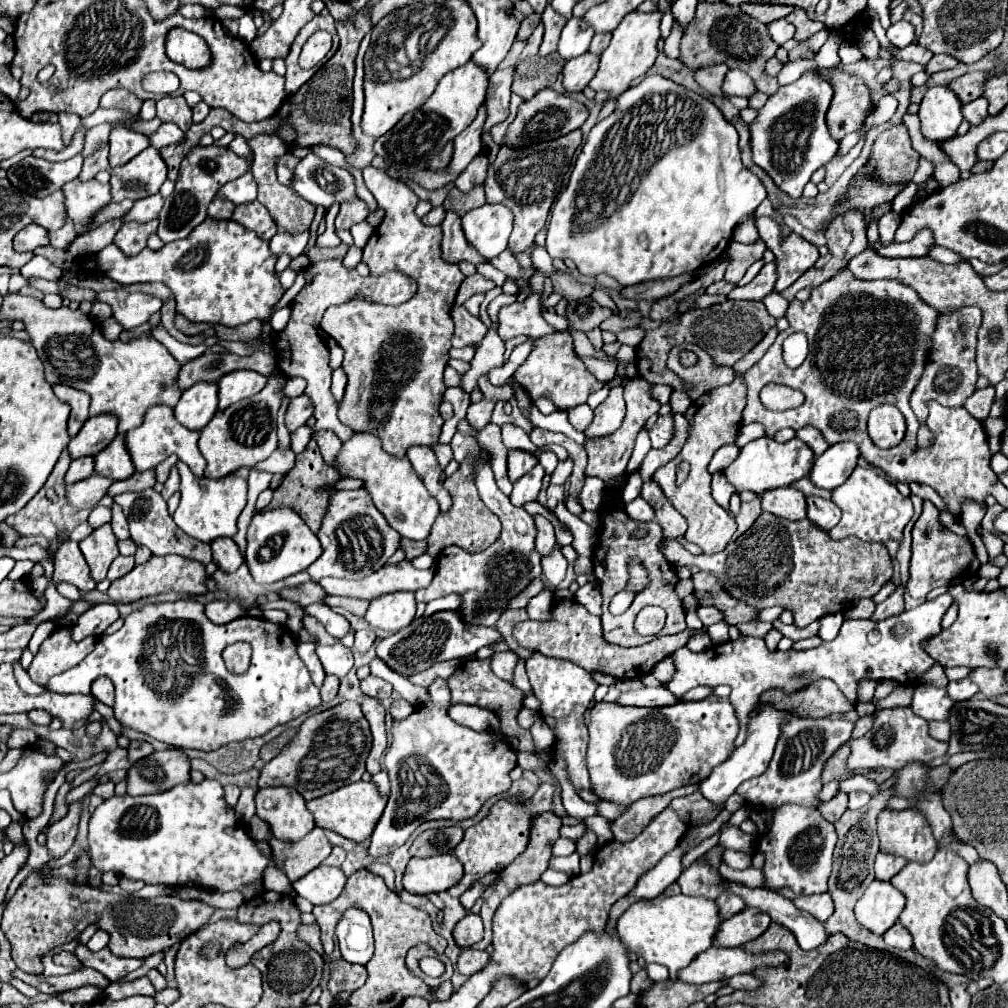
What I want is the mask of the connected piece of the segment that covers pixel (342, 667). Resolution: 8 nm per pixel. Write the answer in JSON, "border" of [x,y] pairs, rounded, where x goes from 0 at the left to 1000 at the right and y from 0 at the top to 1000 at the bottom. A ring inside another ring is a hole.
{"border":[[[314,639],[313,647],[324,669],[332,669],[334,673],[340,673],[350,663],[350,649],[340,639],[330,639],[330,641]]]}

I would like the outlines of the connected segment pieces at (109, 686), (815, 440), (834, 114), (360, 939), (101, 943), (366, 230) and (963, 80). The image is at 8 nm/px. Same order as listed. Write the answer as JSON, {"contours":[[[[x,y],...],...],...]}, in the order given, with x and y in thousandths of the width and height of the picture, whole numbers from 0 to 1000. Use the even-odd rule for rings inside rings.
{"contours":[[[[98,671],[98,673],[92,677],[92,681],[90,681],[90,688],[92,688],[98,696],[102,696],[102,698],[106,698],[106,700],[112,700],[114,685],[112,685],[112,677],[110,677],[108,673]]],[[[799,423],[799,425],[791,427],[791,435],[797,437],[809,448],[809,452],[814,452],[822,444],[822,440],[816,435],[816,431],[811,425],[807,425],[807,423]]],[[[834,67],[813,69],[811,73],[826,85],[826,99],[822,103],[818,119],[822,133],[828,139],[834,139],[842,131],[852,129],[856,119],[868,107],[868,103],[864,101],[864,89],[856,81],[856,77],[840,73]]],[[[354,901],[342,905],[338,917],[334,919],[334,931],[338,948],[346,956],[362,958],[370,948],[370,921],[366,909]]],[[[96,923],[94,927],[92,927],[92,931],[86,935],[86,938],[92,942],[92,944],[96,944],[96,942],[100,942],[100,940],[104,940],[104,937],[108,935],[108,927],[106,925],[102,925],[102,923]]],[[[362,220],[352,222],[352,224],[348,226],[350,242],[352,242],[354,246],[360,246],[360,244],[364,242],[364,238],[366,238],[366,234],[368,234],[368,232],[370,232],[370,226],[366,226],[366,222],[362,222]]],[[[961,71],[949,79],[945,79],[941,85],[945,87],[945,91],[953,97],[955,103],[975,95],[977,89],[977,81],[979,81],[979,71]]]]}

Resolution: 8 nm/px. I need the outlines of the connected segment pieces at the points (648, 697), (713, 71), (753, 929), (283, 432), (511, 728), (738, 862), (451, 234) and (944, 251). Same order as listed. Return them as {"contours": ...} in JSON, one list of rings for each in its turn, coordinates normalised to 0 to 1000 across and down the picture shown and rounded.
{"contours":[[[[654,681],[654,683],[636,683],[636,685],[618,687],[610,696],[616,698],[616,700],[656,702],[656,700],[664,700],[664,698],[668,698],[672,694],[660,681]]],[[[707,63],[707,65],[701,65],[701,67],[693,67],[689,71],[689,79],[697,89],[701,89],[705,93],[717,93],[715,91],[715,79],[719,77],[721,69],[723,67],[719,63]]],[[[737,901],[733,907],[715,917],[715,925],[711,925],[711,933],[707,937],[717,940],[737,938],[739,935],[755,929],[763,917],[765,911],[761,905],[755,905],[753,901]]],[[[281,395],[281,403],[278,403],[275,414],[275,432],[276,432],[276,443],[288,444],[288,429],[283,423],[283,410],[287,401],[287,395]]],[[[465,655],[461,659],[455,659],[455,663],[451,665],[451,669],[445,673],[445,683],[447,683],[447,696],[449,698],[471,698],[477,702],[485,702],[489,706],[495,706],[495,716],[497,716],[497,726],[505,728],[505,726],[515,726],[515,718],[513,718],[513,704],[519,698],[519,687],[515,683],[511,683],[509,679],[495,675],[489,665],[487,665],[487,657],[483,655]]],[[[719,843],[715,853],[727,863],[739,863],[745,859],[745,849],[739,849],[737,845],[729,845],[729,843]]],[[[443,208],[443,216],[438,222],[439,226],[439,254],[445,260],[457,260],[465,258],[469,262],[483,260],[461,236],[457,226],[457,214],[453,214],[449,208]]],[[[932,244],[924,246],[922,254],[924,254],[924,256],[928,256],[928,258],[932,258],[934,262],[951,262],[951,260],[959,260],[953,252],[941,250],[941,246],[932,246]]]]}

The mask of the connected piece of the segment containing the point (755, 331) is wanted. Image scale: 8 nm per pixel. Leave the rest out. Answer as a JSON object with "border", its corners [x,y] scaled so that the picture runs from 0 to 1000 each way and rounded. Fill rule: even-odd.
{"border":[[[721,298],[715,302],[707,302],[699,308],[682,308],[666,317],[660,317],[654,325],[644,327],[638,337],[634,339],[634,343],[630,345],[632,351],[632,367],[634,373],[642,379],[648,381],[662,381],[668,385],[664,401],[666,401],[666,411],[662,413],[654,413],[648,427],[644,429],[646,433],[646,440],[648,444],[658,444],[666,438],[668,431],[670,431],[670,421],[668,421],[668,411],[678,411],[682,407],[682,403],[678,399],[684,399],[684,393],[678,385],[678,377],[668,371],[660,359],[662,359],[662,351],[668,343],[686,339],[695,343],[707,357],[711,363],[727,363],[733,355],[737,355],[751,339],[755,339],[755,335],[763,329],[763,325],[769,323],[769,315],[761,310],[761,306],[757,304],[757,300],[741,300],[741,298]]]}

